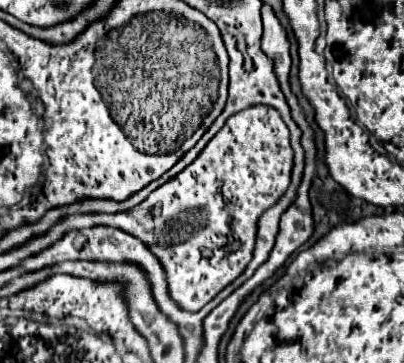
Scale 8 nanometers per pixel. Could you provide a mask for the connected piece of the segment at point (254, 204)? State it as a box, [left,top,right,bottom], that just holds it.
[112,105,294,311]

